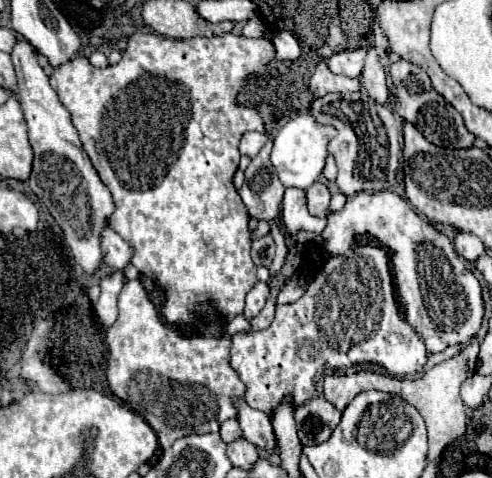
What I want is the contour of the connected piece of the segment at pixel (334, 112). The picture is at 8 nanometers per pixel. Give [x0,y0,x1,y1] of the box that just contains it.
[312,89,402,195]

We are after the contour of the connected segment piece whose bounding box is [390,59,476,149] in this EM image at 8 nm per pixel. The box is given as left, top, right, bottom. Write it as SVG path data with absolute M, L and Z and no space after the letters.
M400 59L396 63L390 65L390 77L392 77L392 95L396 97L394 103L394 111L408 123L412 123L428 141L432 141L434 145L440 147L452 147L452 149L460 149L460 147L470 147L474 143L474 135L466 129L462 115L432 87L432 81L428 77L428 73L406 61Z

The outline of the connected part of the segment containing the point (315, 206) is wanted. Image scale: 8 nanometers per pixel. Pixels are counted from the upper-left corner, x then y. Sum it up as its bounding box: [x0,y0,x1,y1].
[306,181,330,217]

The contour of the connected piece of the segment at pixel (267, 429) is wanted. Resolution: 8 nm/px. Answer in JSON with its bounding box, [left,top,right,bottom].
[234,401,278,453]

